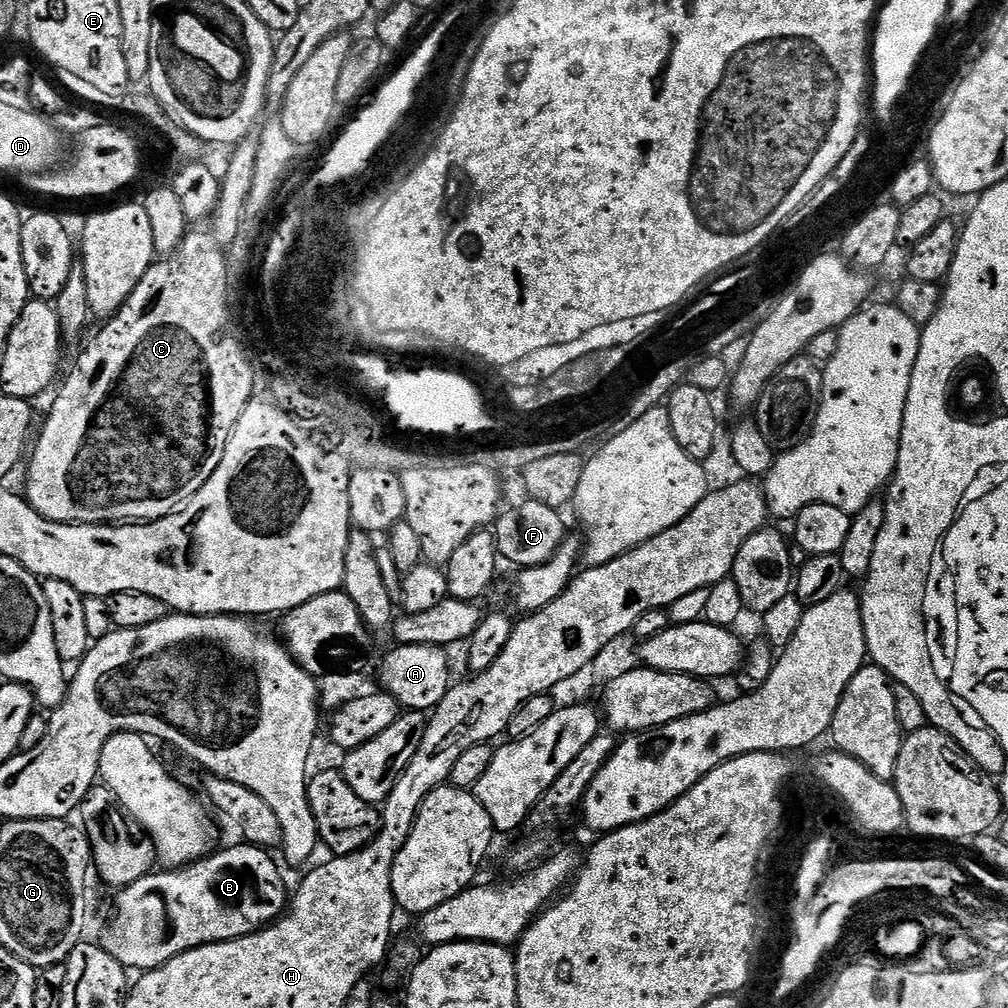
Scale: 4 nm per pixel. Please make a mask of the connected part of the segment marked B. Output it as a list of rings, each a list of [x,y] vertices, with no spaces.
[[[239,843],[229,852],[217,851],[197,860],[196,880],[188,873],[191,871],[184,870],[177,875],[168,870],[163,873],[165,876],[149,874],[123,889],[117,895],[120,897],[112,921],[98,937],[100,947],[125,970],[137,968],[137,973],[143,974],[161,968],[170,958],[191,948],[259,932],[279,920],[290,900],[289,893],[284,893],[281,865],[272,861],[271,851],[251,843]]]

